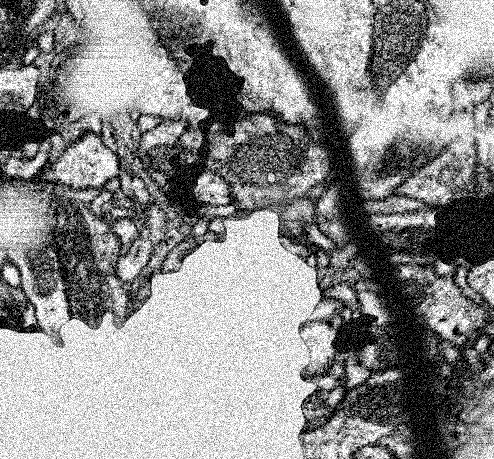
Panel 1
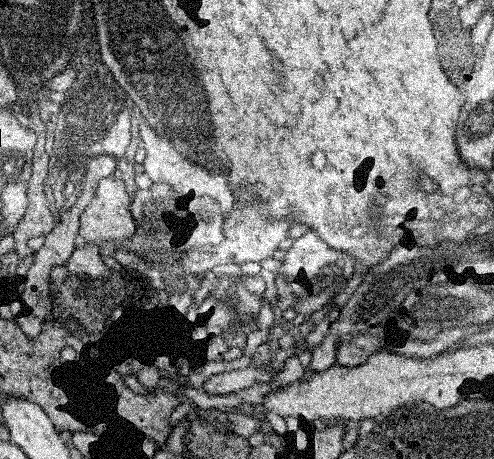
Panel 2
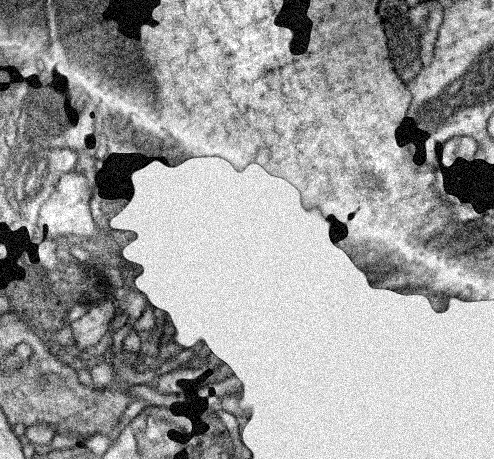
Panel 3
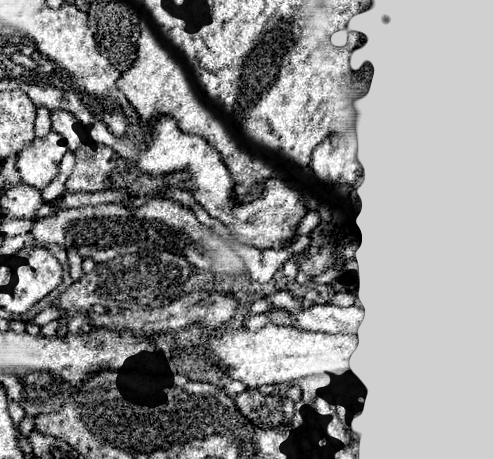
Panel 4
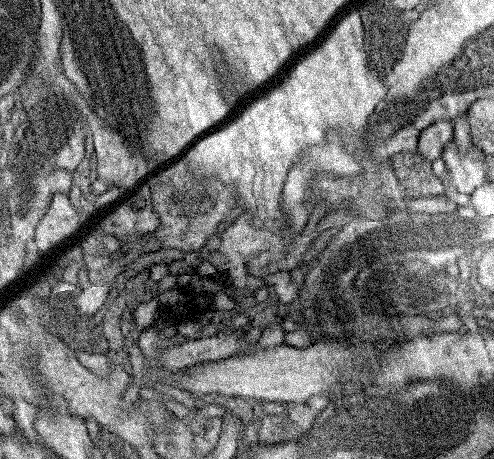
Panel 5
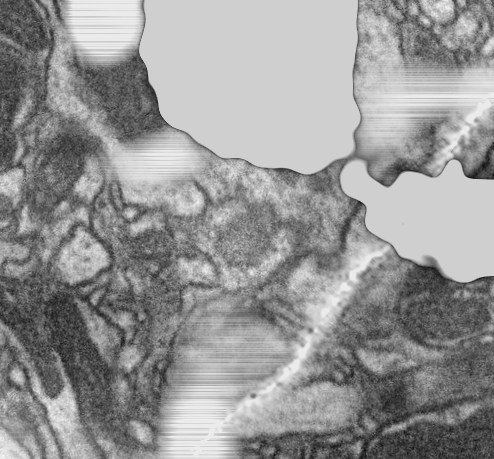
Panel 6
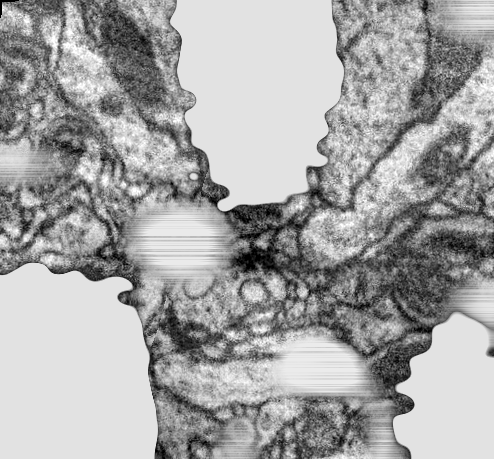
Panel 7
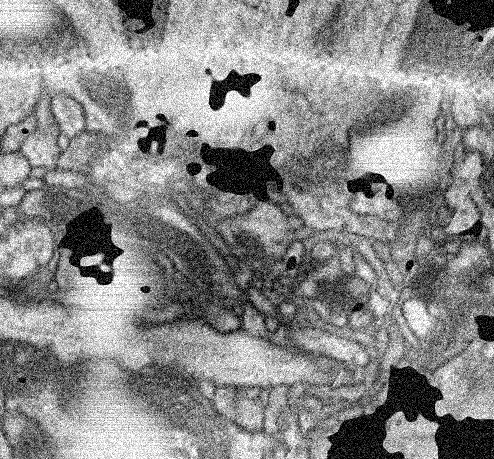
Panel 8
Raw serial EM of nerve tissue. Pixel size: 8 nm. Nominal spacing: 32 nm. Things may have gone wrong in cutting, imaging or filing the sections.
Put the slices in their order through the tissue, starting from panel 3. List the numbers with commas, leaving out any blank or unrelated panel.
3, 2, 8, 5, 4, 6, 1, 7

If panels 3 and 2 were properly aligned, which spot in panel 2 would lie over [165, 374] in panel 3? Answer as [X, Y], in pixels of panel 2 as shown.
[210, 376]

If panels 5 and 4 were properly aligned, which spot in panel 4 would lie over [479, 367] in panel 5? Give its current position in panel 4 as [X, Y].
[73, 362]

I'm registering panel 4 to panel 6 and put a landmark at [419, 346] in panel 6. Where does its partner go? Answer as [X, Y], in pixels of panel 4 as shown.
[170, 306]

